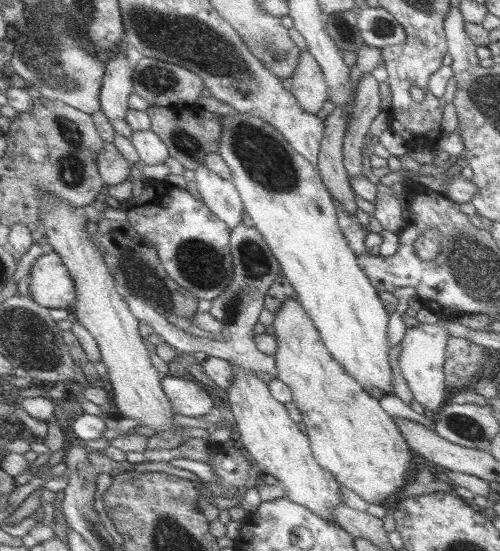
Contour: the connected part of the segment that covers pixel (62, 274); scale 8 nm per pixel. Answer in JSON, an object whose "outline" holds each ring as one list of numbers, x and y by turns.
{"outline":[[56,250,38,258,31,279,32,297,44,307,68,309,78,299,75,278]]}

